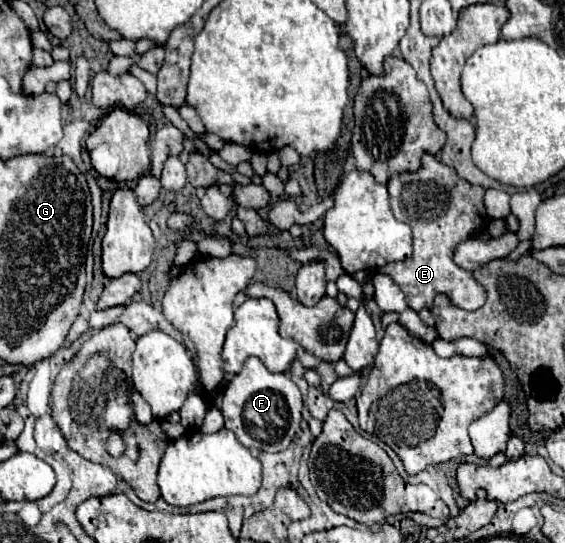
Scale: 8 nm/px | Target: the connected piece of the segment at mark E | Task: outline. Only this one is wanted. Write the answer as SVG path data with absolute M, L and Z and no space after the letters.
M423 154L421 168L415 172L393 174L387 182L391 208L397 220L405 222L413 230L413 256L405 262L391 262L379 268L379 272L393 278L393 282L405 292L407 304L419 312L433 306L437 292L447 294L453 304L465 310L477 310L485 304L485 290L473 280L473 274L453 264L453 248L473 236L475 230L487 226L489 218L483 206L483 186L473 186L463 180L453 166L439 162L431 154Z

